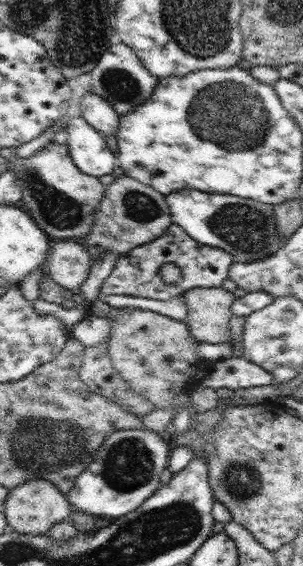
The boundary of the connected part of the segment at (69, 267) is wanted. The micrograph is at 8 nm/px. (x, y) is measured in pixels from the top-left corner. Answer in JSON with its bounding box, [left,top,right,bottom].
[45,239,92,291]

